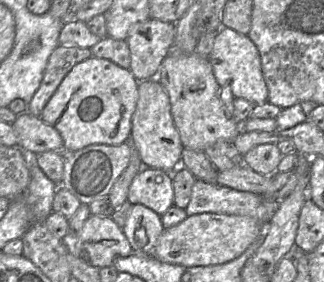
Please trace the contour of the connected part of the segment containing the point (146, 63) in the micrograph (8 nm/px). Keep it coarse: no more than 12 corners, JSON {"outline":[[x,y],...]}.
{"outline":[[136,23],[126,42],[138,81],[156,78],[175,23]]}

